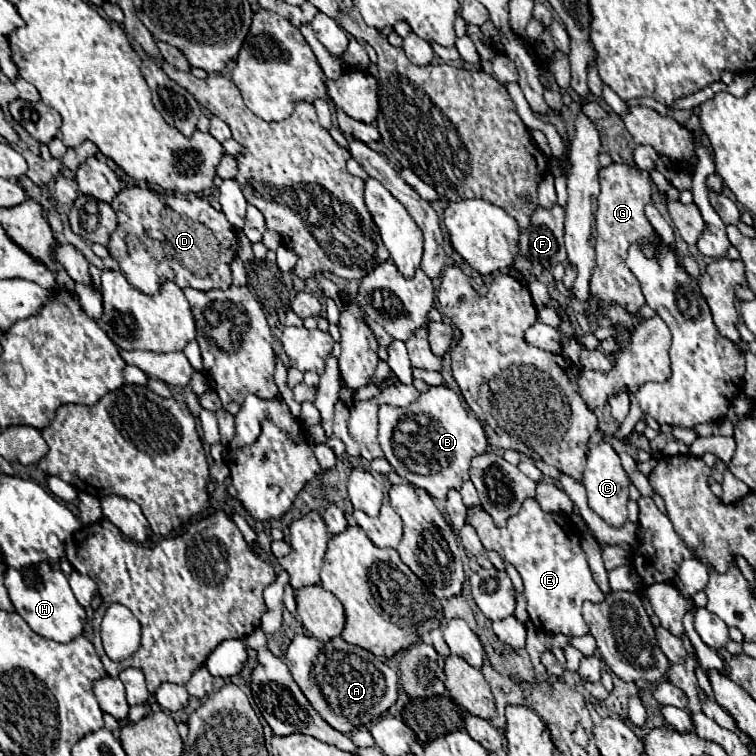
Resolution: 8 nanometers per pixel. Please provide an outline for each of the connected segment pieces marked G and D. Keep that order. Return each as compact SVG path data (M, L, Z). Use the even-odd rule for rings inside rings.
M611 164L599 170L599 208L597 208L597 266L591 276L591 298L585 310L589 324L595 324L601 314L601 304L619 304L629 312L639 312L645 304L639 282L627 268L625 258L629 246L637 244L647 258L655 258L659 242L653 226L649 224L643 208L651 202L651 180L647 172L639 172L635 166Z
M131 186L113 198L111 208L119 224L109 238L107 250L137 290L155 294L155 286L165 280L195 290L227 290L231 286L229 264L237 256L237 232L225 214L215 210L207 200L197 196L167 196L151 188Z

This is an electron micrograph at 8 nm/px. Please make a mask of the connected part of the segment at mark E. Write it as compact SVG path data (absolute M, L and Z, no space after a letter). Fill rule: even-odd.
M527 498L523 502L519 514L515 514L513 518L509 518L509 522L505 522L505 526L497 526L493 522L491 514L487 514L481 506L471 506L469 508L469 512L467 512L467 524L471 524L475 528L475 532L479 534L485 550L495 550L505 562L509 562L511 566L515 566L515 570L521 574L523 584L525 584L527 612L529 612L531 622L539 630L545 630L549 634L563 634L567 638L589 634L589 626L585 626L585 620L583 620L583 614L581 614L581 606L583 606L585 600L603 602L605 594L599 590L599 586L593 580L593 574L589 570L585 552L581 548L581 532L571 522L569 516L543 512L541 506L539 506L539 502L535 498Z

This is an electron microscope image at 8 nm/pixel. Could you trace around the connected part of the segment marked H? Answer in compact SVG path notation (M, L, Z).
M47 562L33 564L33 566L27 566L21 570L7 568L5 586L7 586L9 598L11 598L17 614L21 614L21 618L37 634L41 634L49 640L55 640L55 642L69 642L83 632L83 626L87 622L85 608L73 596L73 590L61 570L51 568Z

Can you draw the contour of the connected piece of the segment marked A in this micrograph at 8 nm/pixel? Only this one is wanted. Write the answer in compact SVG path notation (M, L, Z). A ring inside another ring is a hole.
M299 634L293 638L283 660L309 702L311 688L313 696L315 688L319 688L325 700L323 712L319 714L329 726L333 726L339 732L351 732L359 726L369 724L371 720L387 712L397 700L397 674L371 652L347 644L343 642L343 638L335 638L325 644L313 636Z

